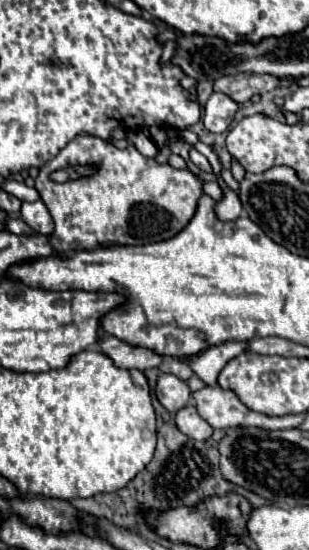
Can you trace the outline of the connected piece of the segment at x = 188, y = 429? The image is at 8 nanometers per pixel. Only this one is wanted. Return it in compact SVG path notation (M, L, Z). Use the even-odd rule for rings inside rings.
M193 404L183 406L183 408L175 414L175 422L177 422L177 428L179 428L185 436L189 436L189 438L207 440L207 438L211 438L211 434L213 434L213 428L197 414L197 410L195 410Z

